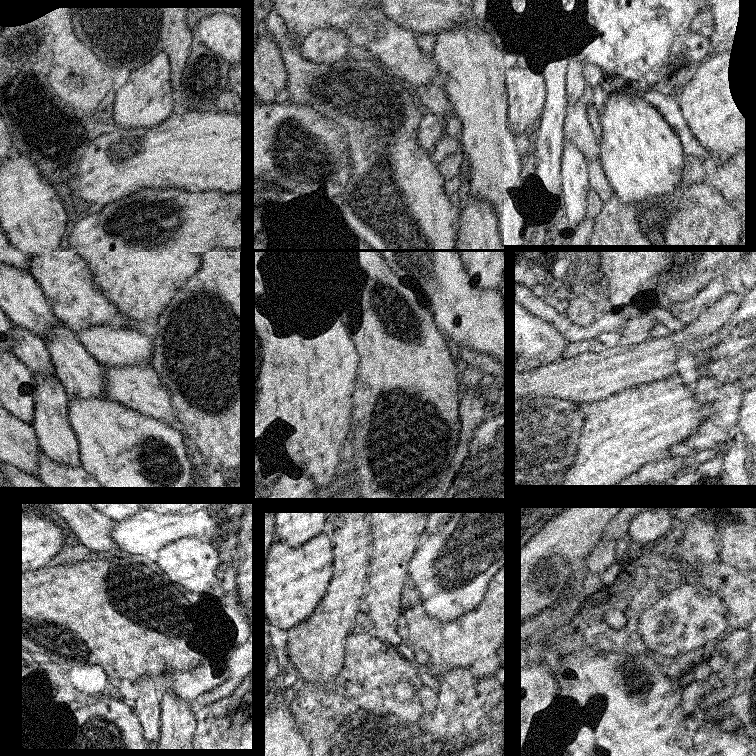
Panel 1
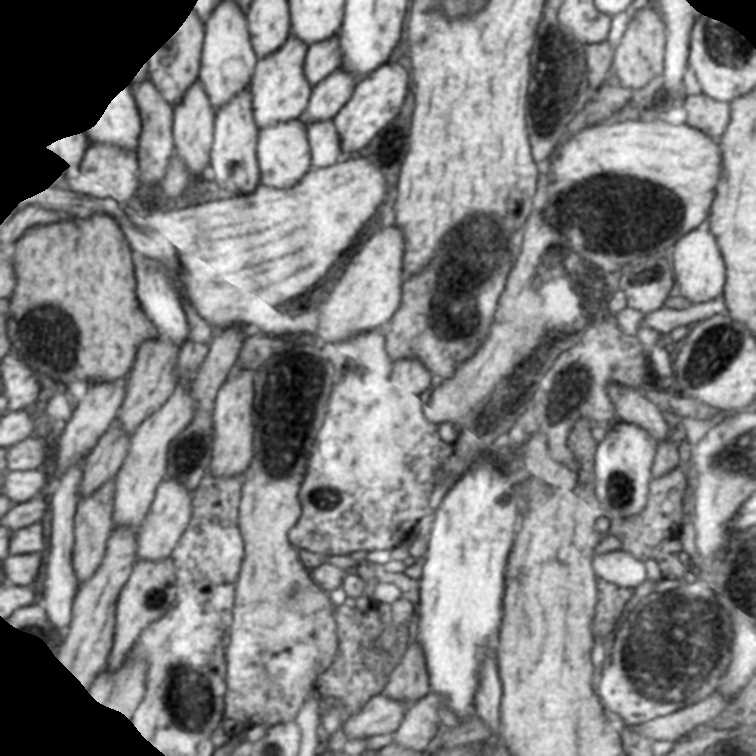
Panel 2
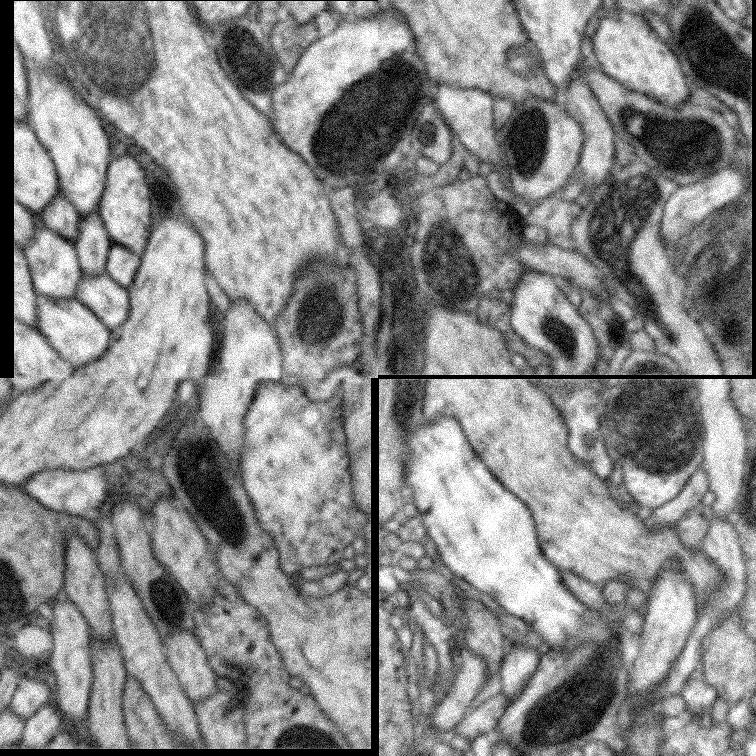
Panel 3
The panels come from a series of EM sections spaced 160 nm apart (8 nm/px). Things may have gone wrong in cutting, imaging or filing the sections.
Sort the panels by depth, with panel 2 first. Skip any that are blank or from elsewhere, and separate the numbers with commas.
2, 3, 1

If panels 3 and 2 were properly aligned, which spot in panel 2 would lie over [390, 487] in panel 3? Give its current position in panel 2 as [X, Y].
[419, 528]

